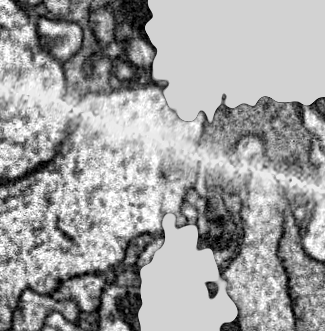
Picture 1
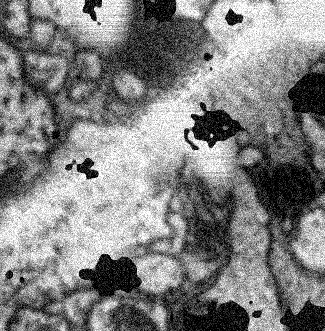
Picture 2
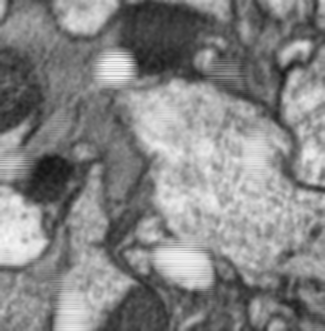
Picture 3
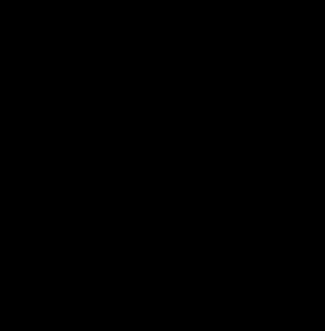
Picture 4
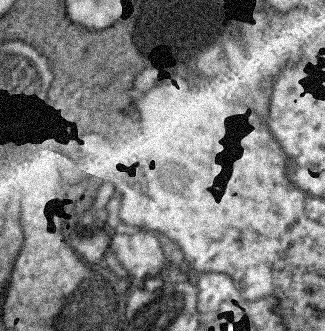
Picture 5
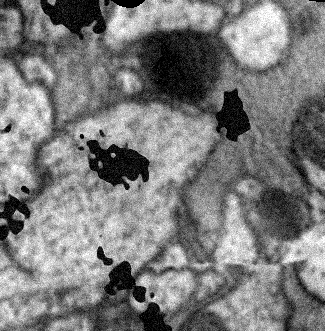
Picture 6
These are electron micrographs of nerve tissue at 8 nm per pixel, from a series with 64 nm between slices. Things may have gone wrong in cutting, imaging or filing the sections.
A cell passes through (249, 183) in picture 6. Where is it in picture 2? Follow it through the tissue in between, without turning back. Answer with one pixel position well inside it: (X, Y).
(250, 156)

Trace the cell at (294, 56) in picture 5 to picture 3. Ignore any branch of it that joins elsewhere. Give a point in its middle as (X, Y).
(298, 50)

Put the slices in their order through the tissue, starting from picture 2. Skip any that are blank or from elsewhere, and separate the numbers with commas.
2, 1, 5, 3, 6

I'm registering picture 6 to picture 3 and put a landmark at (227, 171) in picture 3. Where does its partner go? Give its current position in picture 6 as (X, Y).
(99, 192)

